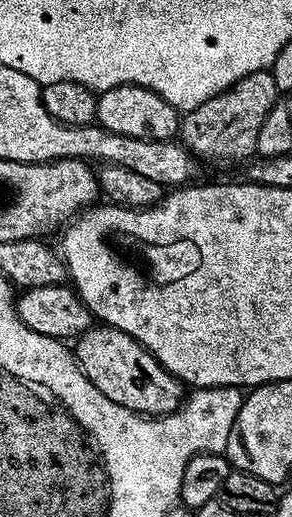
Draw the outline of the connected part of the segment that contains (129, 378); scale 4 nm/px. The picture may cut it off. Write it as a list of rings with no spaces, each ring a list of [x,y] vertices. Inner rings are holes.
[[[94,326],[76,337],[75,355],[83,374],[111,402],[142,416],[165,416],[183,404],[183,385],[131,334],[118,328]]]

